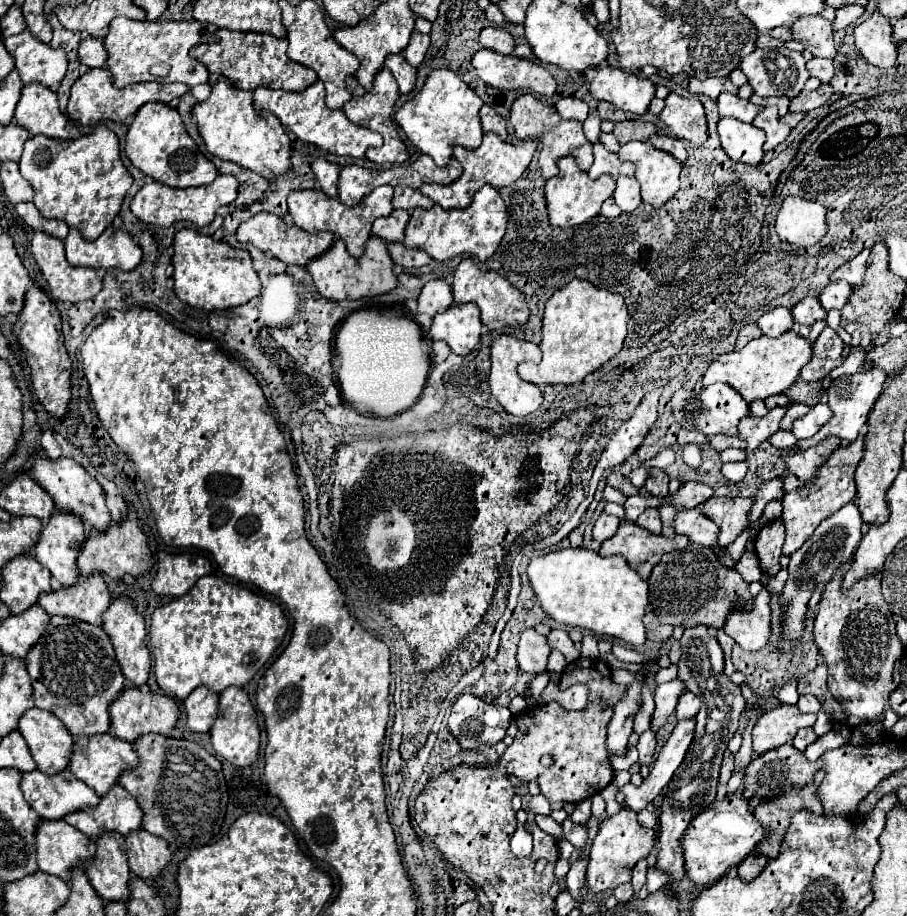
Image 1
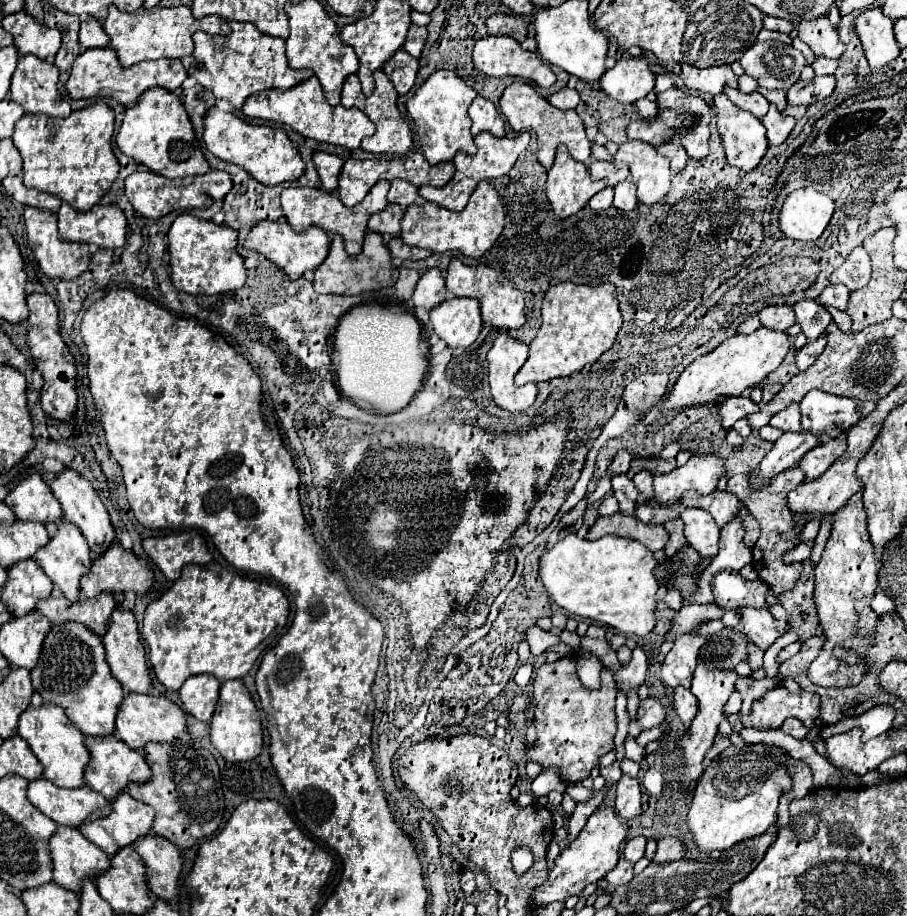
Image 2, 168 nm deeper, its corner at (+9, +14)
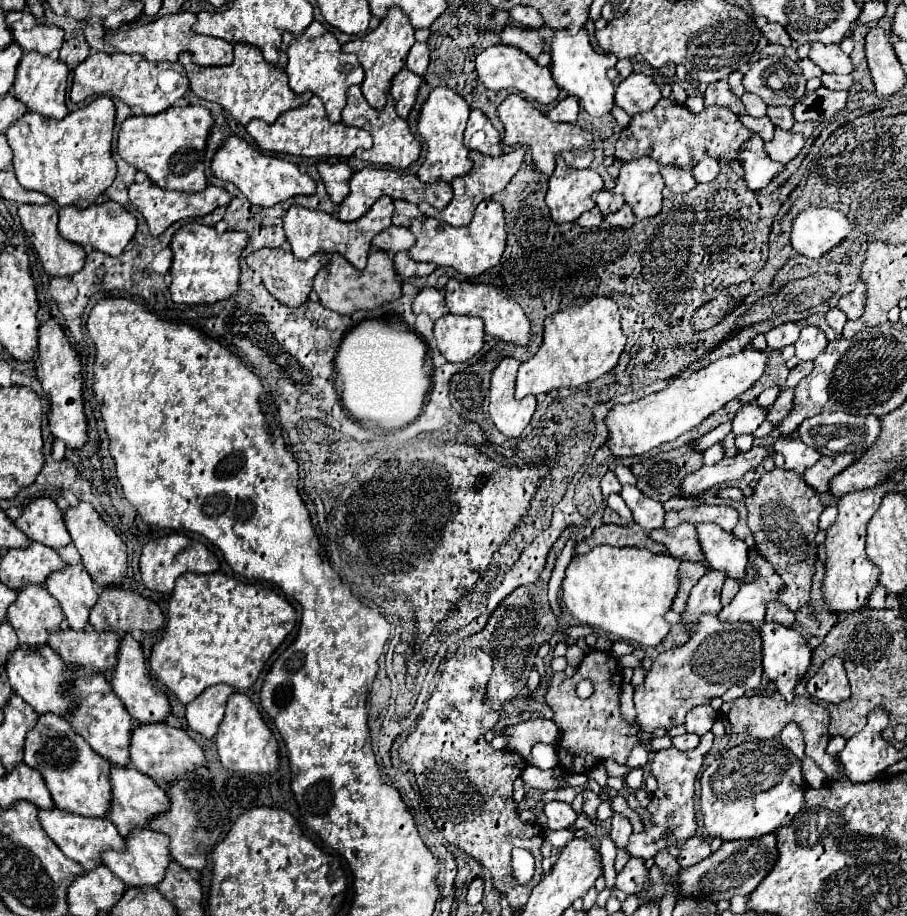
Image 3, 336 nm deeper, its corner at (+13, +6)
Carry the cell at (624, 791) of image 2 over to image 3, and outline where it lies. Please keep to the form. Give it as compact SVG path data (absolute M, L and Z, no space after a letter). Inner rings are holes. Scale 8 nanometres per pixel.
M616 813L616 815L612 817L612 829L610 829L610 837L612 837L614 845L616 845L618 849L626 849L626 843L628 843L630 833L632 833L630 821L628 821L626 817L622 817L622 815Z

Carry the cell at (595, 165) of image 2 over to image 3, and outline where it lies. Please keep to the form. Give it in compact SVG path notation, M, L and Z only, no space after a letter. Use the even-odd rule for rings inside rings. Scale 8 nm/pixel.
M600 191L600 193L594 193L594 203L598 205L598 209L602 211L602 215L610 215L610 213L616 213L622 205L624 205L624 199L620 195L614 195L614 193L608 193L608 191Z

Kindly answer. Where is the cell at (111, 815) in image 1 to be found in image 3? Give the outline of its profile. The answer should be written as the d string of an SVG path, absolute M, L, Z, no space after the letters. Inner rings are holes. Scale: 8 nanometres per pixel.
M134 829L132 835L126 839L126 851L106 851L102 855L102 861L128 887L156 887L162 881L162 877L172 861L170 841L166 835L162 835L158 831Z

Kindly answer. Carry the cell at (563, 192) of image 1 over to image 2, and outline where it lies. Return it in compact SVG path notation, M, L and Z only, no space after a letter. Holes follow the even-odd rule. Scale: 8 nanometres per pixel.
M558 145L556 161L548 171L546 195L556 217L570 217L578 213L590 197L602 191L608 181L594 181L584 163L570 157L564 145Z

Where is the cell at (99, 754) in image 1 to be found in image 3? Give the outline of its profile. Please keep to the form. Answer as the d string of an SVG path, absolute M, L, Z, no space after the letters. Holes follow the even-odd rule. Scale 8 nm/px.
M112 767L110 783L112 783L114 801L112 801L112 809L108 813L108 819L116 825L116 829L120 831L120 835L124 839L130 835L132 827L148 827L150 819L168 811L168 801L170 799L166 797L164 789L158 783L154 783L150 777L142 775L140 771L132 769L132 767L126 767L126 769Z

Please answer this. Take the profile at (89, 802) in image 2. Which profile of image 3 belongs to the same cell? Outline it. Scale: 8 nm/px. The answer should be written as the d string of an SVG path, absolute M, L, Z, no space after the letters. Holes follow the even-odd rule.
M56 807L52 811L40 809L38 815L40 815L42 827L50 835L50 839L62 849L62 853L66 857L80 863L86 871L92 871L102 863L102 853L104 851L108 851L108 849L124 849L124 839L118 835L118 829L108 819L82 817L82 815L74 815L74 813L68 813L68 811L60 811Z

